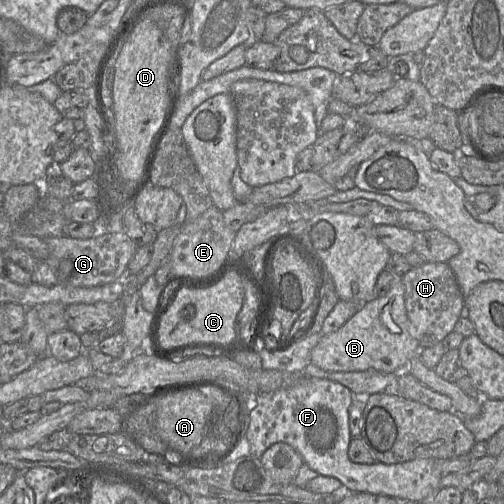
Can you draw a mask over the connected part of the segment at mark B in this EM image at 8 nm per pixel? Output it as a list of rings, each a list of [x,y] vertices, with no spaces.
[[[397,277],[383,297],[361,306],[341,328],[324,335],[312,349],[310,363],[331,372],[377,370],[382,373],[400,373],[406,370],[413,356],[420,355],[421,346],[413,336],[413,327],[407,317],[404,302],[404,284]]]

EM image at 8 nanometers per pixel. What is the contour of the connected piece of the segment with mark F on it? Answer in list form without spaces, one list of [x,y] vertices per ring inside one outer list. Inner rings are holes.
[[[302,374],[299,378],[296,378],[296,380],[292,384],[287,386],[287,387],[281,387],[278,390],[271,391],[271,392],[268,392],[268,393],[261,393],[261,394],[259,394],[257,396],[251,396],[251,397],[252,397],[252,400],[251,400],[251,403],[250,403],[250,412],[249,412],[249,414],[247,414],[245,436],[246,436],[246,438],[248,440],[248,443],[249,443],[249,453],[250,453],[250,455],[252,455],[252,456],[254,456],[256,458],[260,459],[261,456],[263,455],[263,453],[271,445],[273,445],[273,444],[275,444],[277,442],[284,442],[284,443],[290,445],[294,450],[296,450],[300,454],[300,456],[303,459],[303,462],[305,464],[307,464],[310,469],[312,469],[313,471],[317,472],[321,476],[333,477],[333,478],[338,479],[341,482],[341,484],[350,492],[363,492],[363,493],[370,493],[370,494],[374,494],[374,495],[386,495],[386,496],[389,496],[389,497],[397,499],[399,502],[404,502],[404,501],[428,502],[440,489],[442,489],[442,488],[440,488],[440,480],[441,480],[442,474],[439,471],[439,463],[437,461],[437,460],[441,460],[441,459],[419,458],[419,459],[414,459],[414,460],[411,460],[411,461],[407,461],[407,462],[403,462],[403,463],[397,463],[397,464],[383,464],[383,463],[377,462],[377,461],[375,463],[373,463],[373,464],[357,464],[357,463],[352,462],[349,459],[349,457],[348,457],[348,448],[349,448],[350,441],[352,439],[352,437],[350,435],[350,430],[349,430],[349,408],[352,405],[353,393],[347,387],[345,387],[345,386],[343,386],[343,385],[337,383],[337,382],[333,382],[331,380],[317,378],[317,377],[307,377],[307,376],[304,376],[304,374]]]

